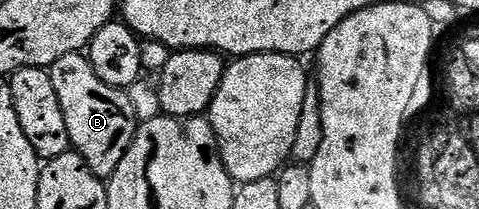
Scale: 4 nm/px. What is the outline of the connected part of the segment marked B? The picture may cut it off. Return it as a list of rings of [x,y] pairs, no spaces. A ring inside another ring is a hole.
[[[83,52],[62,55],[49,69],[48,74],[62,106],[66,119],[66,131],[70,131],[70,146],[86,159],[95,177],[107,179],[114,175],[118,163],[126,155],[138,128],[136,105],[123,89],[102,83]]]

